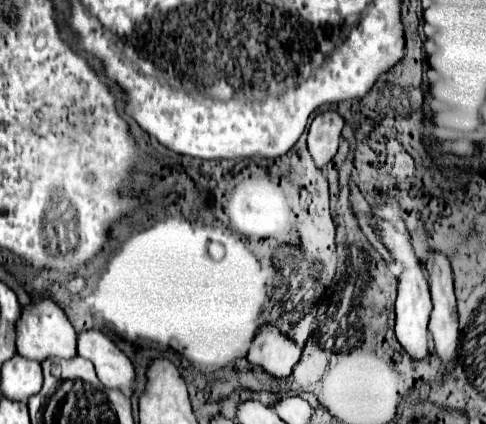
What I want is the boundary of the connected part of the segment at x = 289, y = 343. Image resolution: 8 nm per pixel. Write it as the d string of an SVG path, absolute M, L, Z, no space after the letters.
M264 327L252 341L248 361L250 365L262 367L276 379L290 377L294 365L300 361L300 349L292 339L284 337L276 327Z

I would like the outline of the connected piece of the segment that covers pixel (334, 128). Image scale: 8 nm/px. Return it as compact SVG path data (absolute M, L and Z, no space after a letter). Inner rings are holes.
M324 111L314 117L308 131L308 149L320 169L336 155L340 143L340 131L344 127L344 119L338 111Z

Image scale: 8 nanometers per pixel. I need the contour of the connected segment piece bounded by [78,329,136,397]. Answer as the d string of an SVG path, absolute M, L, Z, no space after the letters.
M98 329L80 333L78 355L94 363L98 379L106 389L118 389L126 397L132 397L136 385L136 369L110 337Z

